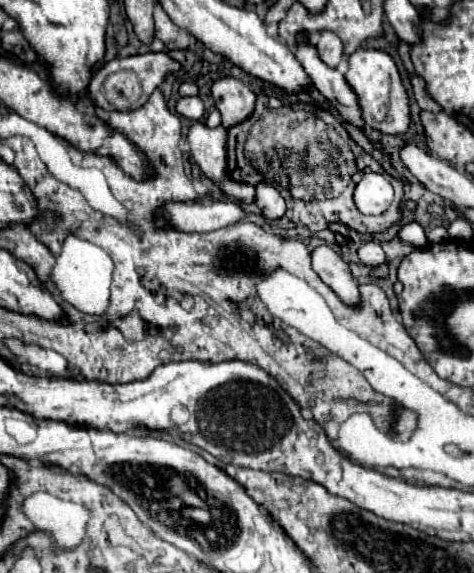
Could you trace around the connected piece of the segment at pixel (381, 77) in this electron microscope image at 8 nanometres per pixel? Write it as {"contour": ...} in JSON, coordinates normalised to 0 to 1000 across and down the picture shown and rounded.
{"contour":[[[755,86],[738,96],[738,120],[730,127],[730,141],[755,166],[755,176],[768,194],[768,211],[776,222],[814,232],[857,232],[865,218],[865,176],[861,162],[848,148],[848,134],[831,103],[797,86]]]}

